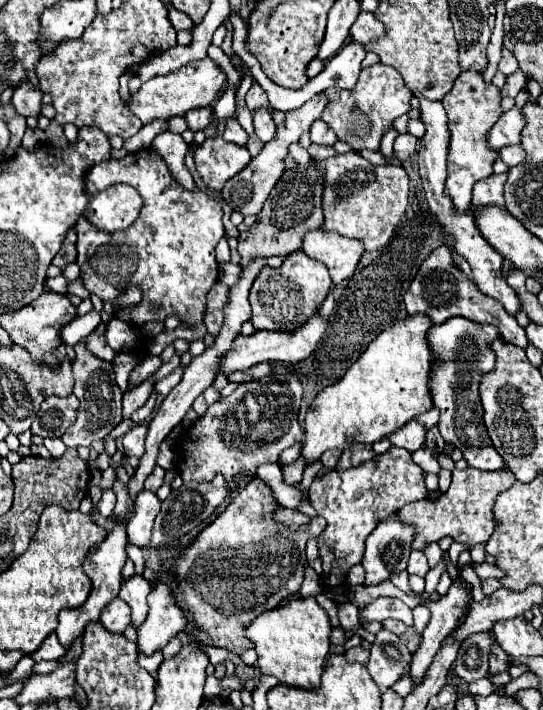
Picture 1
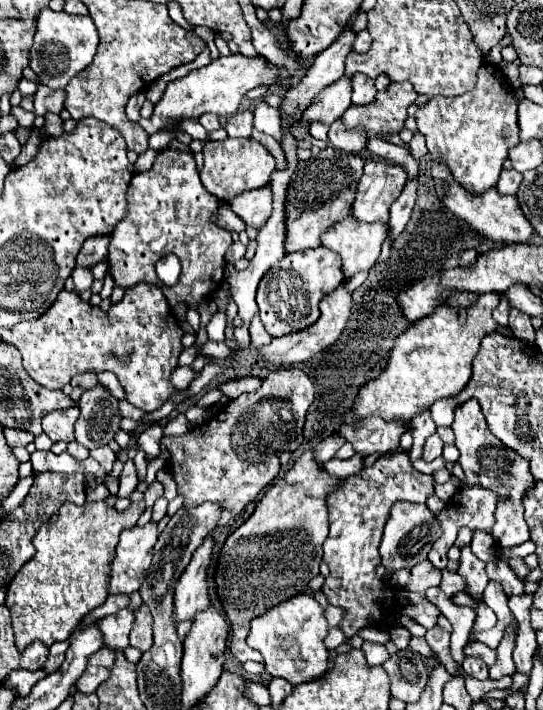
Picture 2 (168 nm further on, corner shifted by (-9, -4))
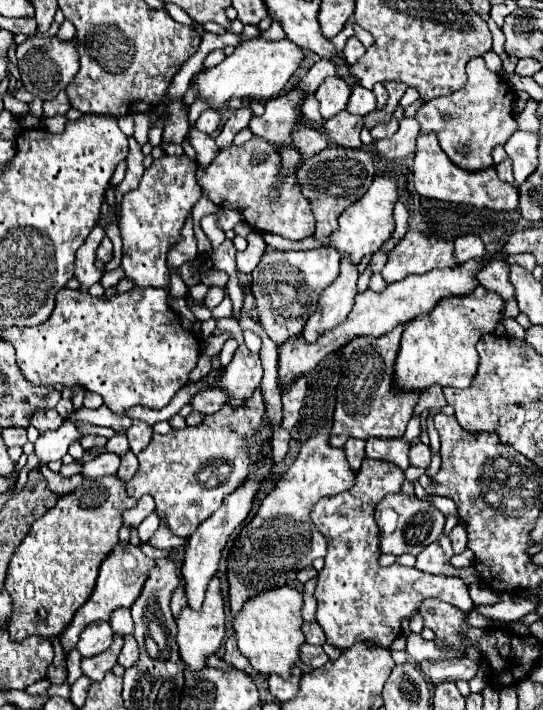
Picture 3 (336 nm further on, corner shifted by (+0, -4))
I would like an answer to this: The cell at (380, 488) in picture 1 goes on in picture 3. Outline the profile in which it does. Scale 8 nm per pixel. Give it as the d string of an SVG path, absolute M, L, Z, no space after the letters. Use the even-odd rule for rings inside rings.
M365 458L357 472L355 486L347 490L347 496L337 494L333 498L319 500L319 504L311 512L315 526L327 540L325 568L317 574L315 588L317 622L321 624L327 642L341 650L361 640L373 640L381 648L389 648L389 644L402 632L402 621L419 609L427 598L439 598L463 612L469 612L473 608L467 586L457 578L435 576L399 564L393 564L389 568L379 566L377 560L381 552L377 550L377 544L380 530L375 522L375 506L379 504L379 500L383 500L383 496L401 492L403 480L405 472L399 466L385 460Z

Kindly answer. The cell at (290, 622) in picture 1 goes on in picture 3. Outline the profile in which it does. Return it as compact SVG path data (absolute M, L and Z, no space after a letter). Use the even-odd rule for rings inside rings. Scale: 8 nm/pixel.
M275 588L273 592L265 592L261 596L255 596L245 604L241 616L233 620L235 634L237 634L237 644L239 650L249 658L251 666L259 674L277 674L281 678L291 678L291 670L299 664L301 654L299 648L305 644L305 634L301 632L303 618L301 618L301 608L303 608L303 594L297 592L295 588Z

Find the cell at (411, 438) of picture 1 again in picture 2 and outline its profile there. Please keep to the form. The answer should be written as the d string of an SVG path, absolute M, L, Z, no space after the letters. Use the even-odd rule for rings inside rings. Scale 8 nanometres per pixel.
M434 434L434 436L430 436L428 440L426 440L426 444L424 444L424 460L426 462L432 462L432 460L436 460L438 456L442 456L442 440L440 440L440 436L438 434Z

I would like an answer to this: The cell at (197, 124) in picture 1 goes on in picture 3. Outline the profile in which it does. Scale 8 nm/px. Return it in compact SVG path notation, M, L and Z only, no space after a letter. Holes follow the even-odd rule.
M205 110L199 116L199 120L195 122L195 126L205 134L213 134L219 128L219 120L221 120L221 116L219 116L217 110Z

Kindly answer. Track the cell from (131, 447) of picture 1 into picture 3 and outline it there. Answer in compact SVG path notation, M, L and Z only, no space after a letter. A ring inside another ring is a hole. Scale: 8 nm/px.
M133 420L133 426L127 430L131 452L133 454L139 454L151 442L151 434L153 434L153 428L149 424L139 422L139 420Z

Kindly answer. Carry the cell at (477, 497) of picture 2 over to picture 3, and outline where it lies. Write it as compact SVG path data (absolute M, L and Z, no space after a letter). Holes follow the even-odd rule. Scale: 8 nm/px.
M433 542L417 556L415 568L429 572L429 574L441 574L441 558L443 558L443 550L437 542Z

